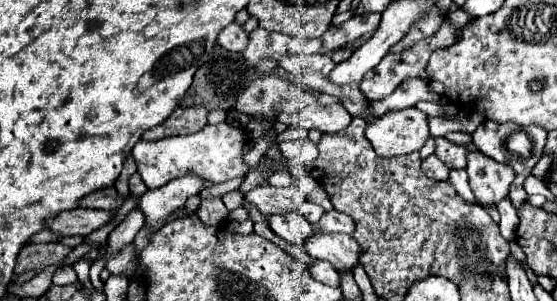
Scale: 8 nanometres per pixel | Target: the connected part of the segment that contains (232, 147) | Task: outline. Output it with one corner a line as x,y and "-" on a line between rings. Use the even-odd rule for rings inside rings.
227,123
205,125
201,131
193,135
177,135
159,141
139,141
133,147
133,159
137,163
137,173
141,175
147,189
159,189
167,181
181,177
183,173
201,173
207,181
223,183
235,177
243,177
247,173
247,165
243,163
243,145
247,137
243,129
229,127

